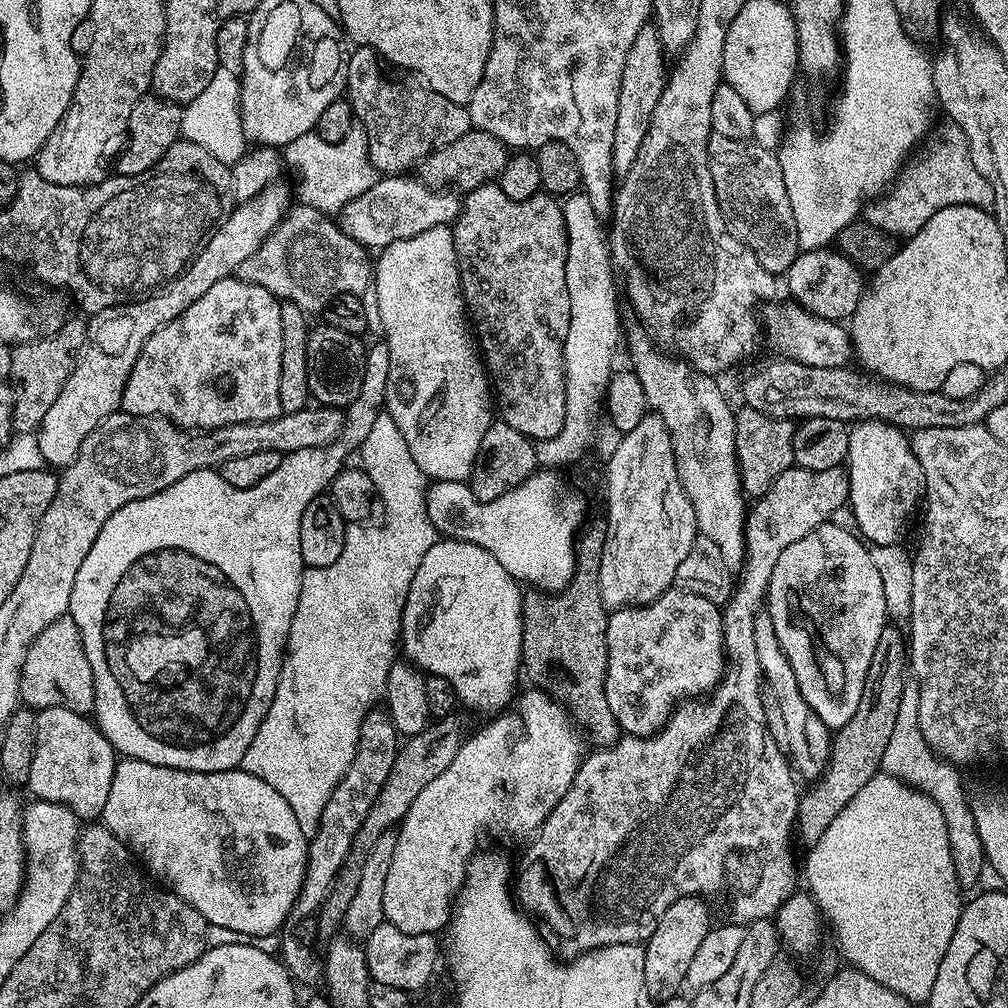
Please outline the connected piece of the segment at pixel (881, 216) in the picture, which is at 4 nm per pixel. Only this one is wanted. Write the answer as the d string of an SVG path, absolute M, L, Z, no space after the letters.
M944 122L935 132L936 129L923 141L915 159L905 163L894 186L889 187L883 196L871 201L862 213L863 219L869 220L875 228L880 228L893 238L913 236L922 230L922 226L926 226L931 216L946 206L969 204L988 210L994 202L990 182L978 174L970 158L966 134L962 134L958 125L951 122Z

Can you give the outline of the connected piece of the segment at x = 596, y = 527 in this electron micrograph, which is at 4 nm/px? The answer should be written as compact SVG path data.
M603 523L592 524L579 533L576 542L576 569L572 581L558 592L528 590L523 593L524 633L522 634L522 668L533 680L537 689L559 698L568 709L573 721L593 740L596 748L606 748L616 743L622 733L618 722L606 700L606 666L608 665L608 647L606 646L606 626L610 615L604 607L602 594L598 586L598 566L602 562L602 546L606 546L607 527Z

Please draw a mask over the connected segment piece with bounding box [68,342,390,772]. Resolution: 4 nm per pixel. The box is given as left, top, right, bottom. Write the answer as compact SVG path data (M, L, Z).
M369 343L364 357L366 370L362 374L362 390L344 412L344 429L334 443L324 448L294 450L281 455L278 470L262 478L258 486L249 488L235 488L220 477L219 471L199 468L186 474L186 478L174 482L174 486L166 486L166 490L158 494L150 494L138 502L122 506L122 510L114 510L114 514L106 518L102 530L98 530L98 538L94 538L90 554L86 554L82 566L78 566L78 578L74 578L68 610L82 634L86 658L94 674L94 723L121 757L150 762L163 768L177 768L183 772L231 772L240 768L246 746L250 746L254 734L258 734L258 726L262 726L262 718L266 718L266 710L270 710L270 702L274 702L274 690L278 690L284 647L288 645L290 622L294 622L294 610L298 606L298 594L304 577L305 566L300 549L302 514L313 498L321 495L331 485L332 479L346 467L347 460L344 459L359 449L366 434L370 434L370 429L374 427L374 421L385 411L386 382L390 378L390 350L387 343Z

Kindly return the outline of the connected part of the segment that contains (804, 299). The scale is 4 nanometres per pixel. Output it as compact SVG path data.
M832 246L801 251L789 266L788 292L793 301L810 314L833 322L847 321L856 312L856 307L866 287L866 276L862 269Z

